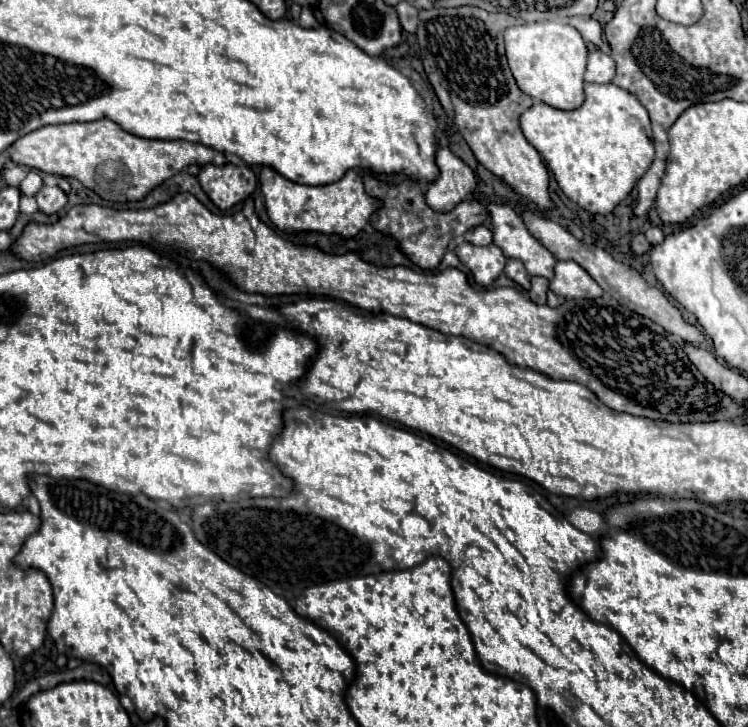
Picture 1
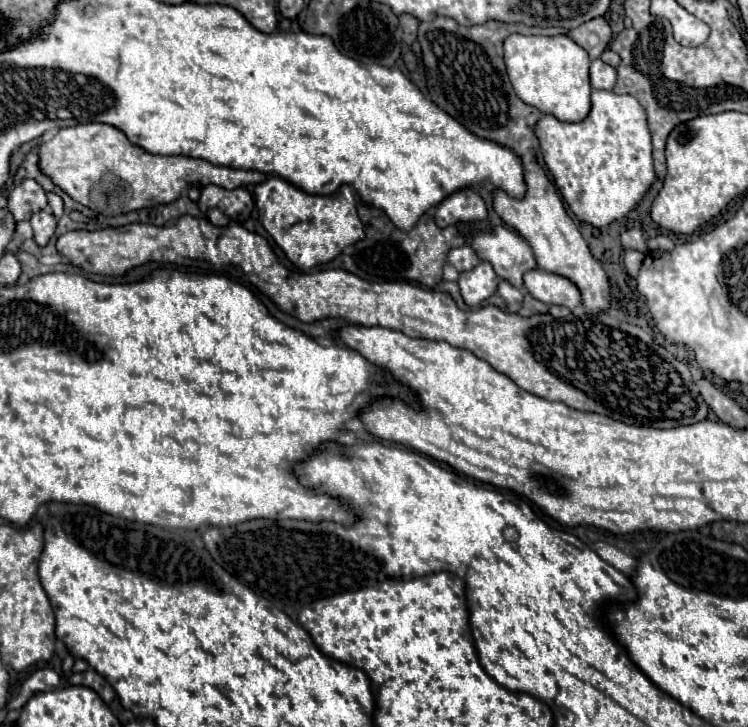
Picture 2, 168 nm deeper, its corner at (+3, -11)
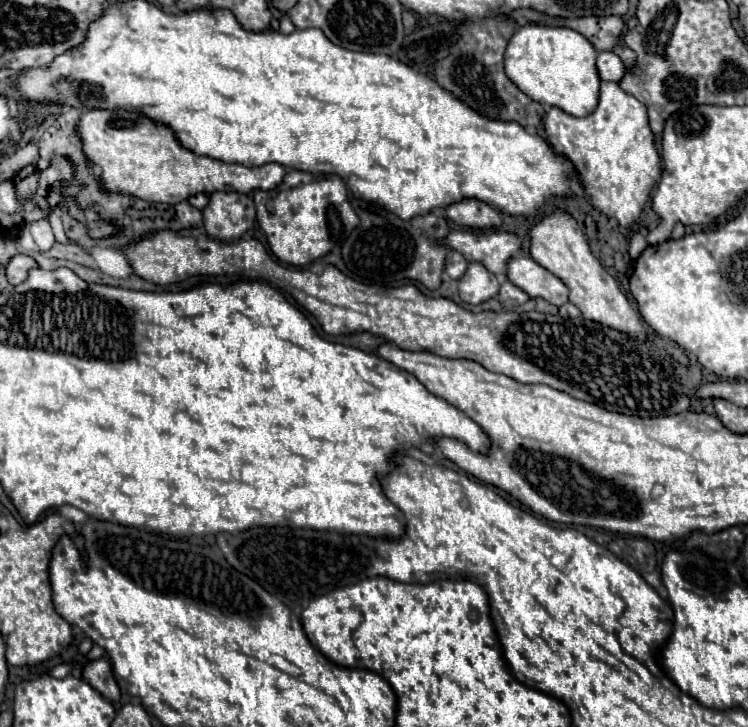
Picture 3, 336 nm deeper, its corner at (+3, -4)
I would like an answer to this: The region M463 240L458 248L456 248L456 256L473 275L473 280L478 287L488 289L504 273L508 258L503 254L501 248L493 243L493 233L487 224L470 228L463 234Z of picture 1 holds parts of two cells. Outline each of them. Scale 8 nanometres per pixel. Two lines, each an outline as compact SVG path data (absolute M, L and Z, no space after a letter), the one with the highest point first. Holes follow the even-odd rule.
M487 224L470 228L463 234L463 240L476 247L488 246L493 243L493 233Z
M462 242L456 248L456 256L473 275L478 287L488 289L504 273L508 258L495 243L488 246L476 247L474 244Z

